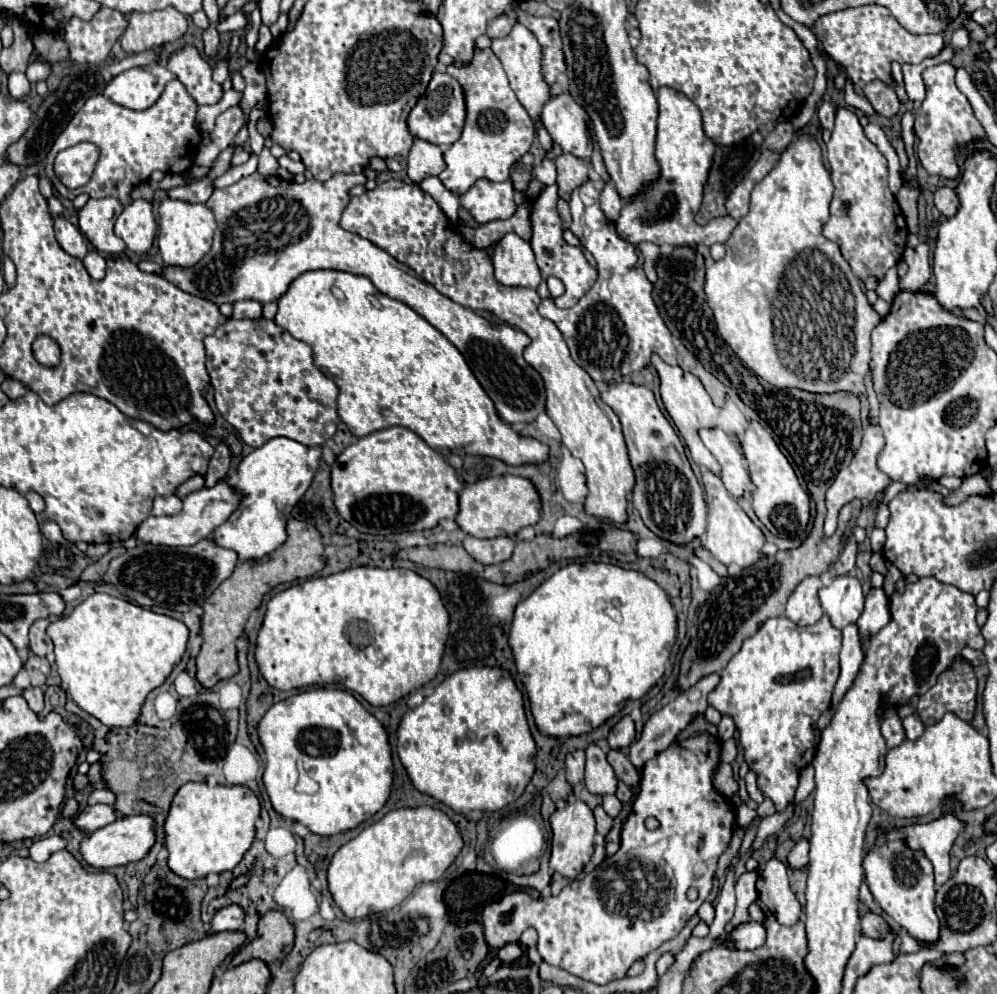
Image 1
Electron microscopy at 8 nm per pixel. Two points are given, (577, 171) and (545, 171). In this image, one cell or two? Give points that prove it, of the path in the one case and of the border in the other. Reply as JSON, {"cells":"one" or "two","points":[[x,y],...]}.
{"cells":"two","points":[[554,160],[554,163],[556,164],[556,171],[558,171],[556,184]]}

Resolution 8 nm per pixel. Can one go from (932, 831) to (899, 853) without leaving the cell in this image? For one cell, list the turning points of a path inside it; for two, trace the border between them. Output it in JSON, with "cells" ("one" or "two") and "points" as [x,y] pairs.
{"cells":"two","points":[[900,836],[903,838],[904,843],[906,843],[906,845],[910,849],[913,849],[914,851],[921,851],[932,862],[936,886]]}

